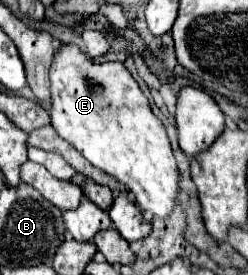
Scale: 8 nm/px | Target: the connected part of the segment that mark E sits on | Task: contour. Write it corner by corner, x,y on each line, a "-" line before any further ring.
73,43
61,45
49,69
51,125
91,165
113,175
135,193
135,203
149,215
167,217
179,195
177,161
165,127
153,115
137,81
119,61
95,63

